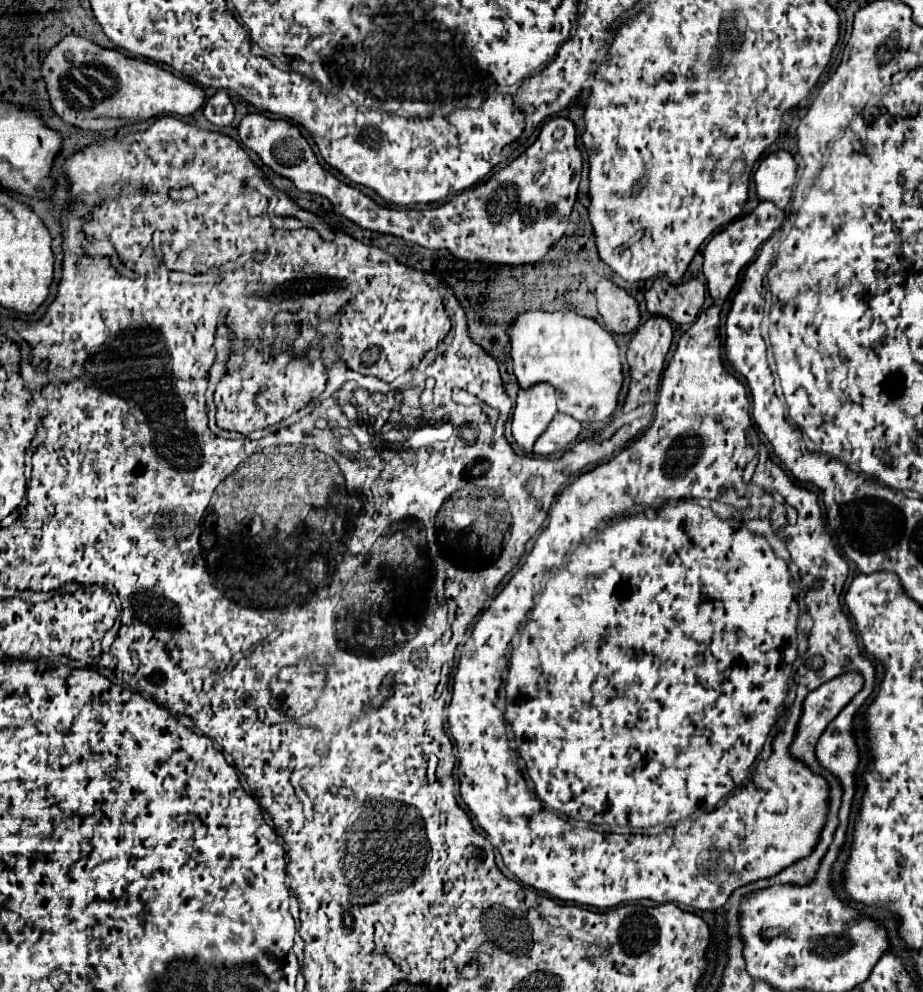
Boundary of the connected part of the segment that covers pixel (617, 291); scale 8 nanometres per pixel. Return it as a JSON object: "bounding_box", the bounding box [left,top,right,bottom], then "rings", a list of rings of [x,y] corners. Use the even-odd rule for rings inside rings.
{"bounding_box":[596,280,640,334],"rings":[[[600,280],[596,286],[598,312],[604,318],[606,326],[616,334],[630,334],[640,324],[638,302],[622,288],[610,280]]]}

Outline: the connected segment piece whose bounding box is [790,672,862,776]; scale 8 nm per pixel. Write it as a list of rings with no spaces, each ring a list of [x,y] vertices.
[[[842,674],[840,678],[834,678],[826,684],[822,684],[820,688],[816,688],[814,692],[810,692],[806,696],[806,702],[802,706],[802,716],[798,720],[798,726],[796,726],[796,736],[790,744],[790,756],[804,762],[810,770],[814,770],[818,776],[820,776],[820,770],[822,766],[818,764],[816,756],[814,756],[814,744],[816,740],[820,738],[820,734],[824,732],[824,728],[838,716],[838,712],[858,694],[858,690],[862,688],[862,676],[860,674]]]

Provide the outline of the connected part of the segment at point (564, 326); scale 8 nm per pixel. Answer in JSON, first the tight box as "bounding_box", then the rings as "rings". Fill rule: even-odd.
{"bounding_box":[508,312,624,422],"rings":[[[524,312],[508,330],[514,374],[520,388],[548,382],[556,388],[558,412],[580,422],[600,422],[612,416],[624,382],[620,350],[612,332],[576,312]]]}

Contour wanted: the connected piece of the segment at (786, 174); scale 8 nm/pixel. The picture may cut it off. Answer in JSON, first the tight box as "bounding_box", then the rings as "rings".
{"bounding_box":[754,150,796,208],"rings":[[[778,150],[760,160],[754,172],[756,194],[760,202],[772,202],[778,208],[786,208],[796,182],[796,162],[790,152]]]}

